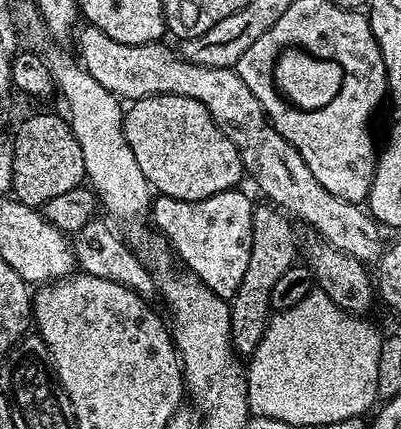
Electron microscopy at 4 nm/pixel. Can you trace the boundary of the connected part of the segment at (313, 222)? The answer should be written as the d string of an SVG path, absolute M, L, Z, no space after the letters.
M92 25L83 27L75 35L78 51L76 54L79 56L81 66L87 73L91 73L91 77L95 77L95 81L99 81L99 85L103 85L103 89L107 89L112 95L125 101L146 99L152 95L182 95L199 101L205 106L207 113L211 113L213 120L220 125L226 137L237 146L244 174L248 178L250 175L257 182L258 189L266 195L264 198L270 204L284 209L290 216L298 215L307 226L314 227L317 230L316 234L326 243L355 257L361 263L373 265L380 260L383 254L382 228L377 220L369 214L364 206L343 201L343 197L335 197L335 193L327 193L327 189L323 189L323 185L319 185L319 181L315 181L315 173L311 173L311 169L307 169L307 161L303 161L303 157L299 157L295 145L288 143L274 129L273 122L265 114L263 105L259 105L259 97L255 97L255 93L251 93L251 89L247 89L243 77L239 77L234 68L195 65L191 61L187 61L174 48L172 51L165 41L127 45L107 37L107 33L103 33L98 27Z

